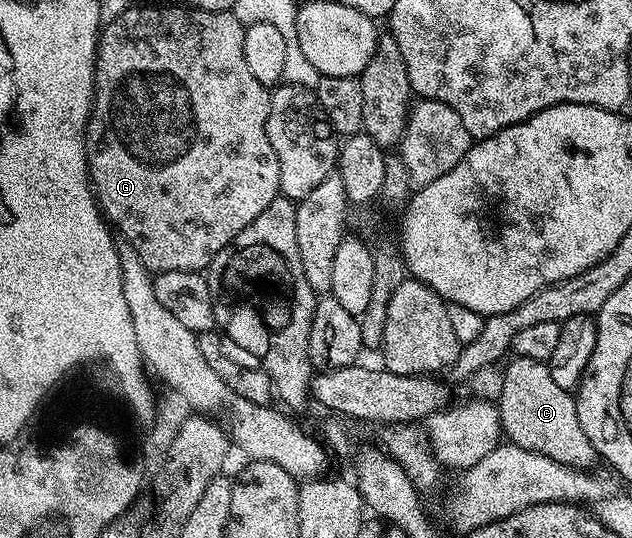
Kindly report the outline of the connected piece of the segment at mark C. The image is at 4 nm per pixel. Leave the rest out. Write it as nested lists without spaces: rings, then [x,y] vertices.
[[[515,357],[512,362],[503,373],[503,390],[497,400],[499,424],[506,440],[562,465],[590,470],[597,454],[589,435],[581,431],[575,397],[555,382],[550,364],[524,357]]]

